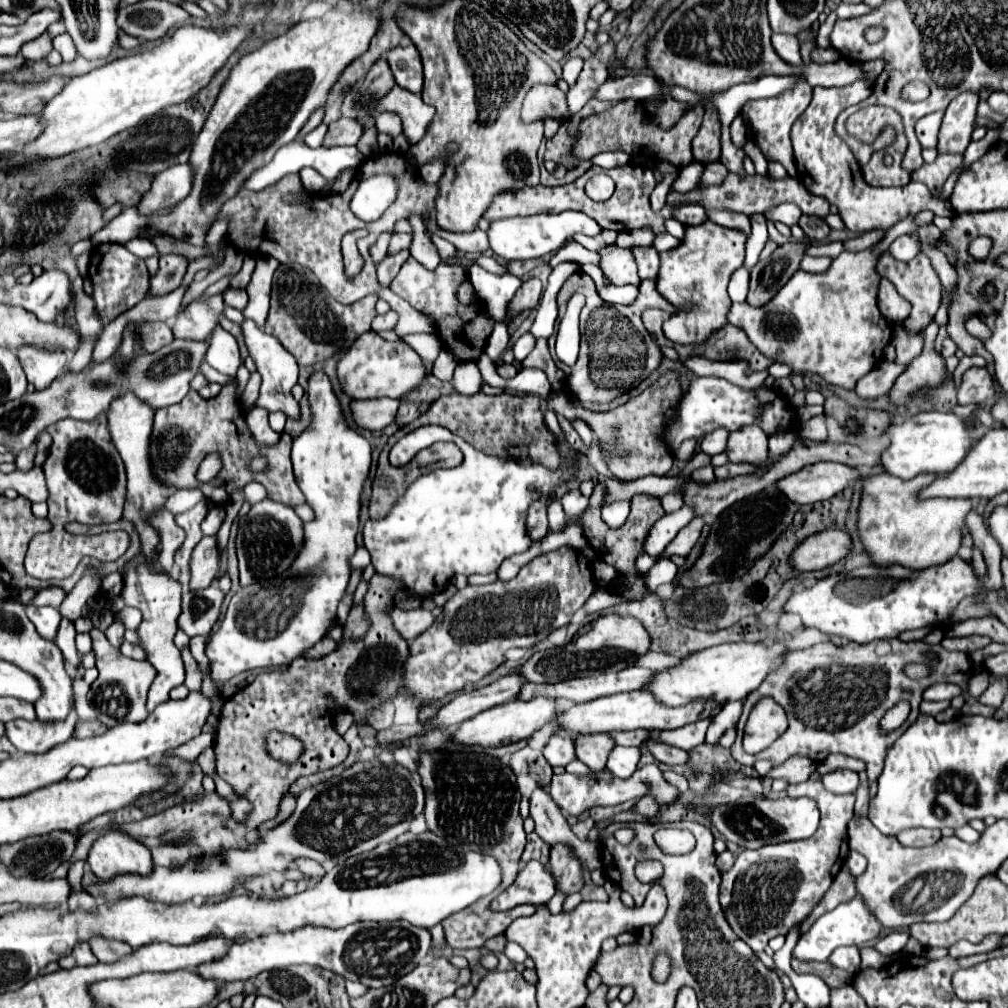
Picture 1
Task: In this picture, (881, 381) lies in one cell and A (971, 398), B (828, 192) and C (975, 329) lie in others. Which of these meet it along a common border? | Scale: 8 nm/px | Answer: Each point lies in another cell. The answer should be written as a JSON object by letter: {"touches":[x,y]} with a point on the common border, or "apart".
{"A":"apart","B":"apart","C":"apart"}

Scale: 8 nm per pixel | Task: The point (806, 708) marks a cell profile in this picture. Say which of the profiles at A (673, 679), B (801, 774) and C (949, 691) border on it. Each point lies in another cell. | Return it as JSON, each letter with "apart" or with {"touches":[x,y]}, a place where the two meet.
{"A":{"touches":[767,674]},"B":{"touches":[797,755]},"C":{"touches":[942,682]}}

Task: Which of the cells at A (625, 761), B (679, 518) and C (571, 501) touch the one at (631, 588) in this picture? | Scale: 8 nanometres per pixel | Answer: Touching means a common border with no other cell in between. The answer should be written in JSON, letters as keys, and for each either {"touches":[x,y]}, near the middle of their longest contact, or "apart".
{"A":"apart","B":{"touches":[647,532]},"C":{"touches":[589,505]}}

